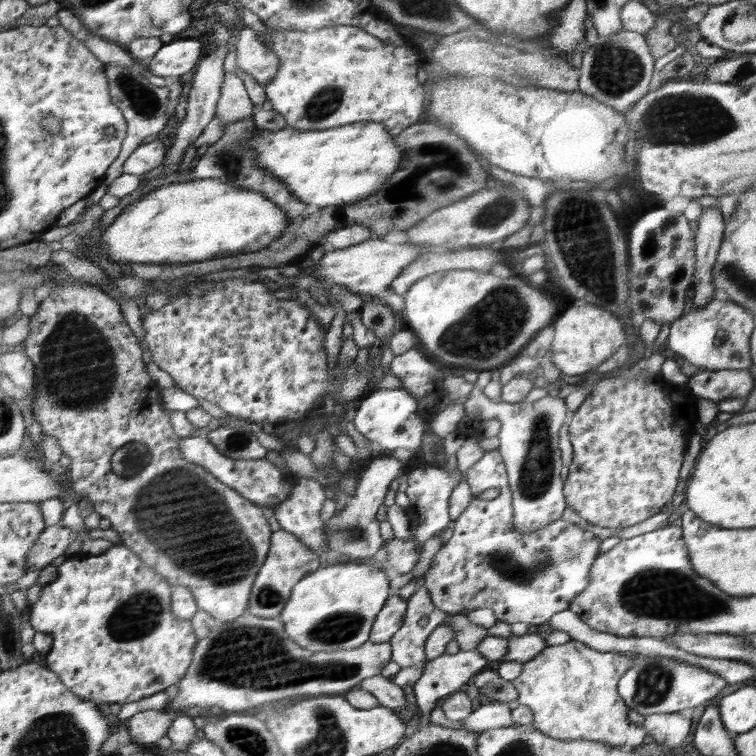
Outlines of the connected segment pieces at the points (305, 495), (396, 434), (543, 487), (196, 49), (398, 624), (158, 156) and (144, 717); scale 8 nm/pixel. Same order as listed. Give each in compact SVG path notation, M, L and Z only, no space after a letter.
M297 478L288 501L270 510L285 531L307 543L318 554L328 550L325 524L320 518L321 508L327 499L324 482L317 479Z
M374 389L356 404L356 418L353 423L356 430L381 451L387 453L396 448L406 448L414 454L416 462L421 463L420 452L425 420L416 414L416 406L418 404L414 397L404 389Z
M474 386L470 398L463 404L465 413L478 420L494 419L501 422L499 453L503 458L509 487L513 493L514 525L523 532L544 529L551 522L560 519L567 502L562 494L561 450L559 430L564 424L568 408L565 399L547 395L538 401L518 403L493 401Z
M194 38L174 40L163 43L162 48L154 57L143 63L150 75L156 76L182 76L190 72L202 56L202 44Z
M392 594L383 606L383 613L375 619L370 641L374 643L389 642L402 627L407 612L407 600Z
M160 140L139 147L123 166L123 173L141 177L163 163L167 155L166 146Z
M164 709L147 710L135 714L126 722L131 740L138 744L152 744L168 734L174 716Z

